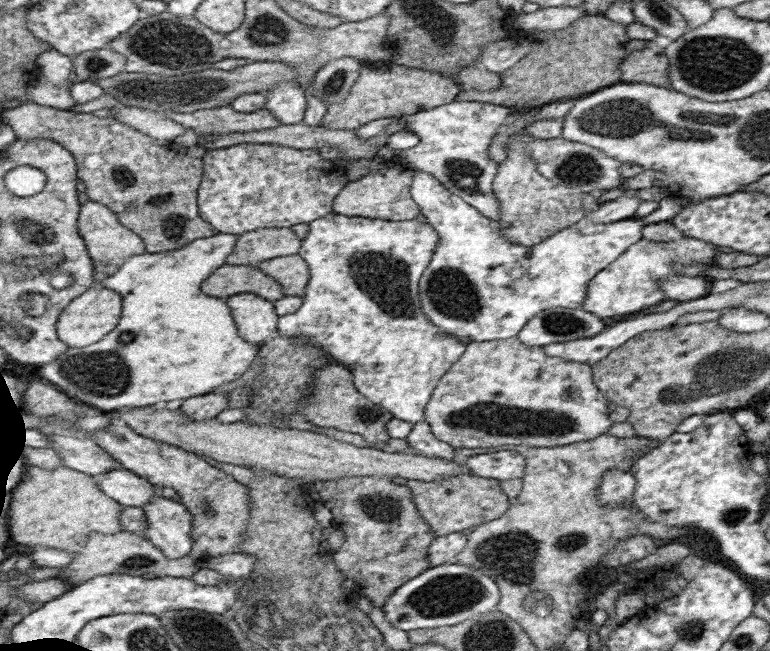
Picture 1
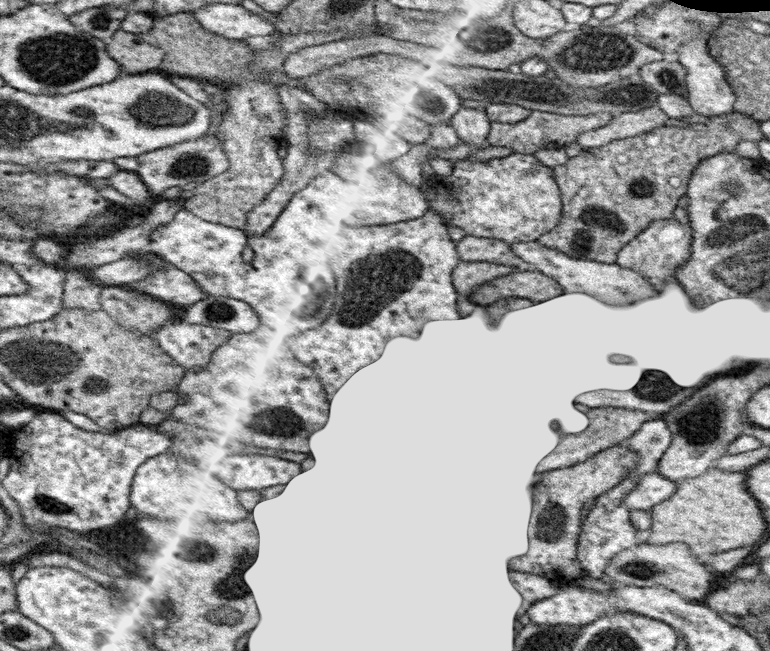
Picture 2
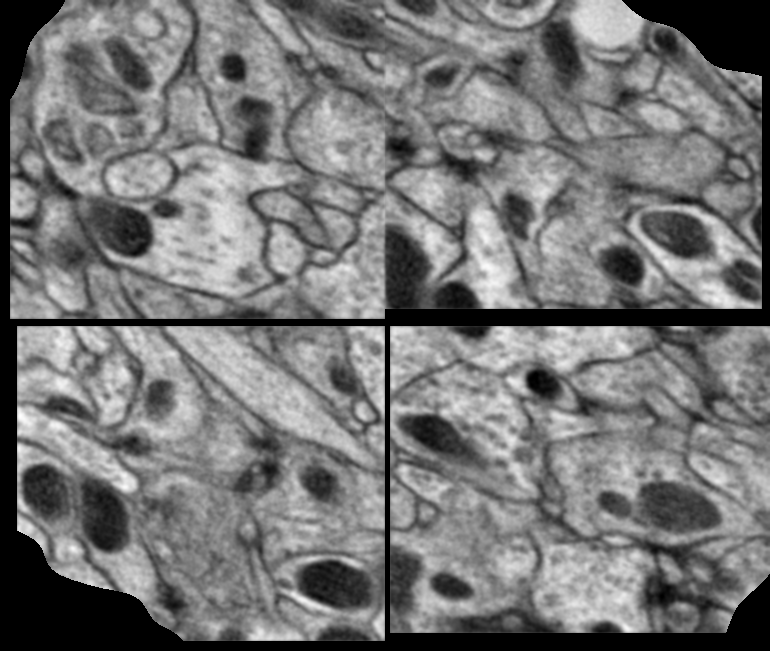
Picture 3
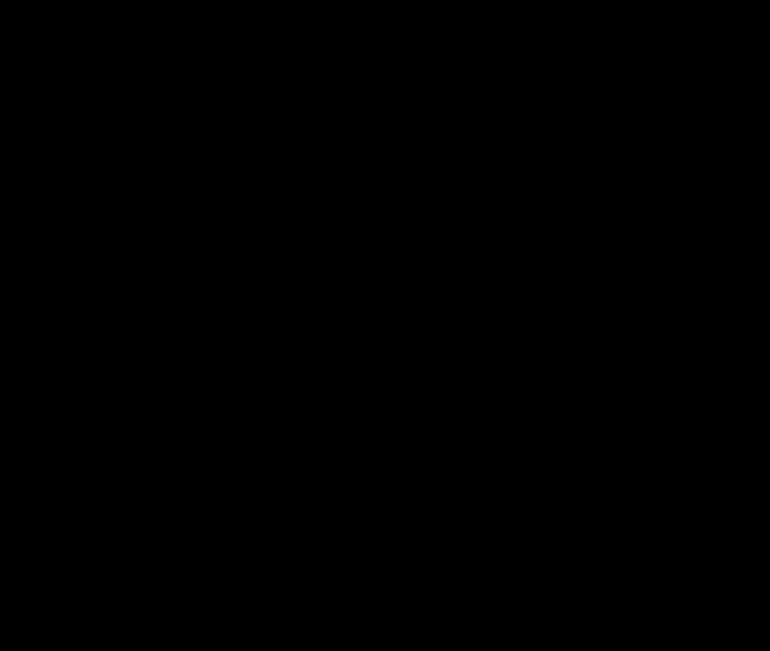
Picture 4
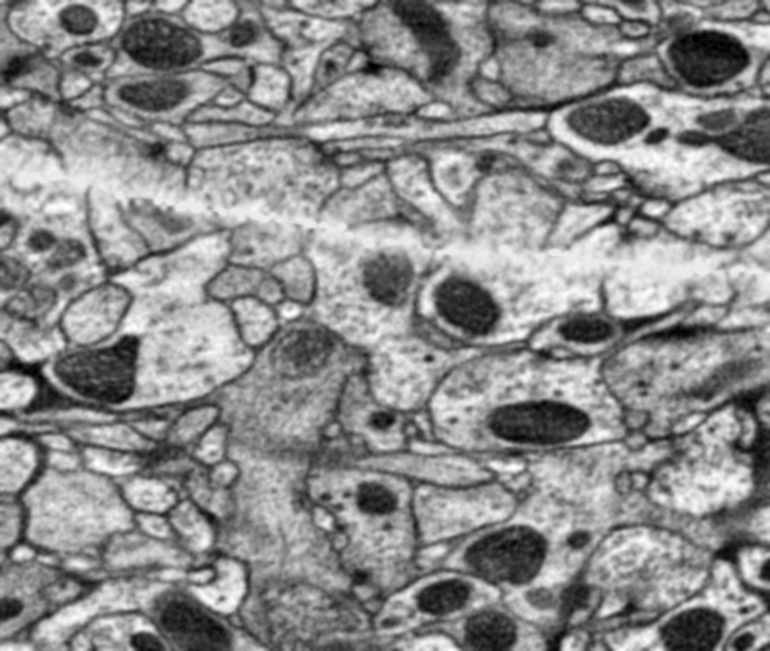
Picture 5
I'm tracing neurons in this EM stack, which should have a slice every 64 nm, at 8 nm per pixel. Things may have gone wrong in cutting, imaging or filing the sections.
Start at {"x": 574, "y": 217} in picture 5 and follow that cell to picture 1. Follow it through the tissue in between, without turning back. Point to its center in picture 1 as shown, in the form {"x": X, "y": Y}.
{"x": 609, "y": 212}

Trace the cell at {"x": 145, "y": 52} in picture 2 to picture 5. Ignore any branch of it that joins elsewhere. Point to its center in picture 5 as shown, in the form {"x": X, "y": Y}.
{"x": 648, "y": 68}

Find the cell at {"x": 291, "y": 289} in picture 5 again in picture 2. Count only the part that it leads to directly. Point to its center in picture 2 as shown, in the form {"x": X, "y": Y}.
{"x": 468, "y": 276}

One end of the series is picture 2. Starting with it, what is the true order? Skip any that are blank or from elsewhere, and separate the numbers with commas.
2, 3, 1, 5

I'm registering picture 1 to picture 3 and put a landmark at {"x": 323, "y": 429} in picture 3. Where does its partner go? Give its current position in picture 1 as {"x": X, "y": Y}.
{"x": 369, "y": 463}

